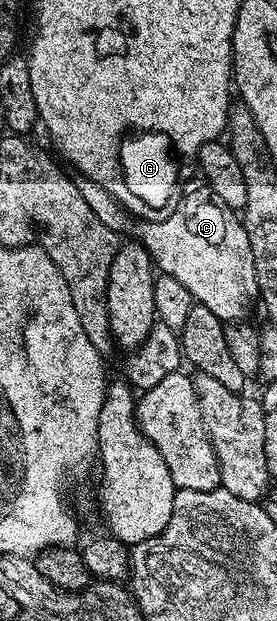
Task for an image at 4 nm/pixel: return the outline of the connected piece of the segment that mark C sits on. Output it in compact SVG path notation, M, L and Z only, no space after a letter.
M80 174L73 176L74 184L80 190L80 195L84 197L92 213L96 214L101 222L108 229L120 237L133 237L140 242L142 247L151 257L151 262L155 268L164 275L175 277L180 285L184 285L192 293L195 302L215 313L221 321L243 322L254 303L259 300L259 282L256 281L255 262L252 256L252 247L249 244L246 227L241 218L230 207L224 205L220 197L216 197L206 181L195 177L188 182L183 182L181 193L173 206L174 211L162 221L142 221L139 222L125 204L112 197L102 185L98 185L91 178Z

